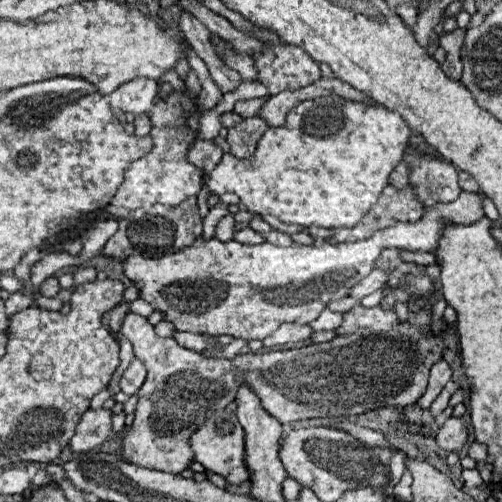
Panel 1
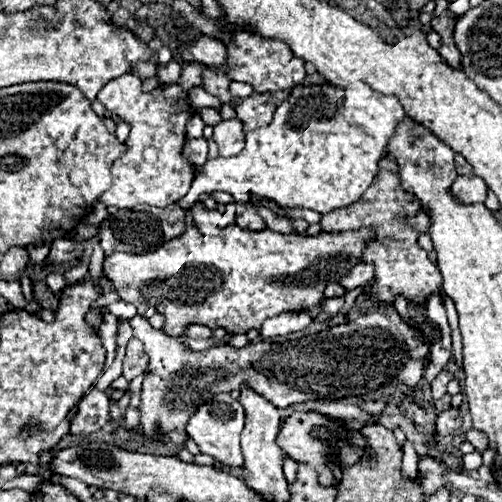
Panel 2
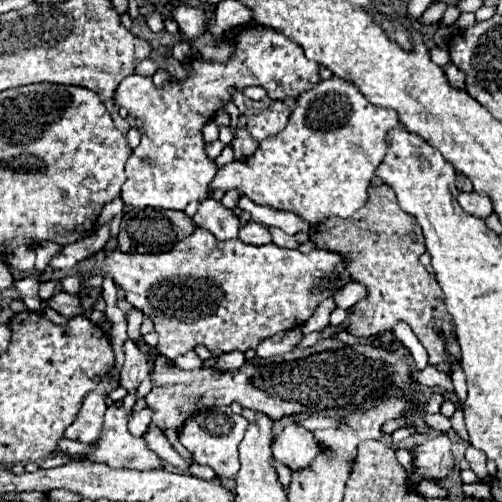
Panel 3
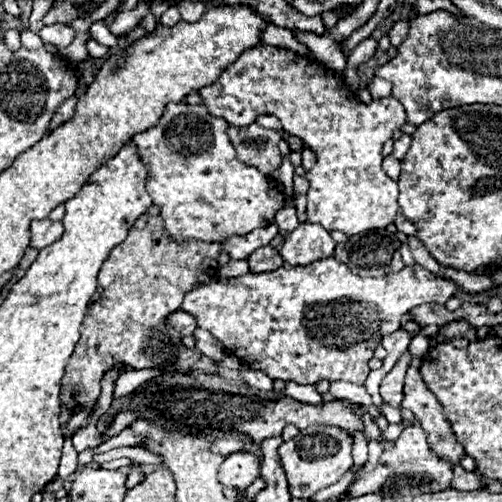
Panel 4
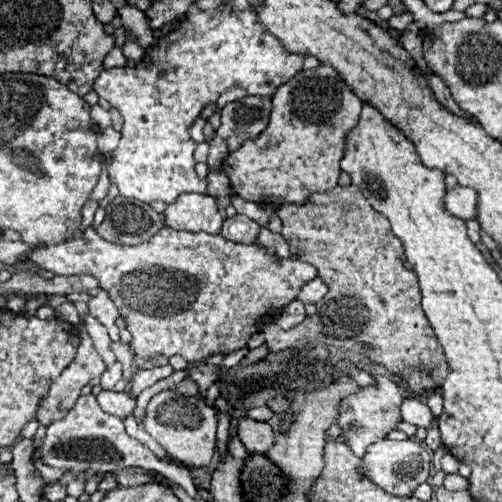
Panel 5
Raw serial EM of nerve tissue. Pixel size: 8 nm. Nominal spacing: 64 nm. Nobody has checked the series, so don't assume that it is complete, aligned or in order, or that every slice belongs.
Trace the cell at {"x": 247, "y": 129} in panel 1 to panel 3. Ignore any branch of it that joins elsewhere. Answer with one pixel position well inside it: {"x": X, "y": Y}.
{"x": 244, "y": 148}

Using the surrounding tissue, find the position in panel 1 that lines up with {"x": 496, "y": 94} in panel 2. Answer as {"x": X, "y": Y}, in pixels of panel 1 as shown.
{"x": 499, "y": 111}

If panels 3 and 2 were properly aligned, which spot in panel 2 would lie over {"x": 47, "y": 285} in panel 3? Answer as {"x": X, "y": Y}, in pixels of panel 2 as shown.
{"x": 34, "y": 285}

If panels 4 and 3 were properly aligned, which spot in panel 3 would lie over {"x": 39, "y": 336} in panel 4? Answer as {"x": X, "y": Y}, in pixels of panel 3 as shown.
{"x": 485, "y": 306}

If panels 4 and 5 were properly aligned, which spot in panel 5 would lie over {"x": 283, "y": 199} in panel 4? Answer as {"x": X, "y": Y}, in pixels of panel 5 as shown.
{"x": 218, "y": 168}

